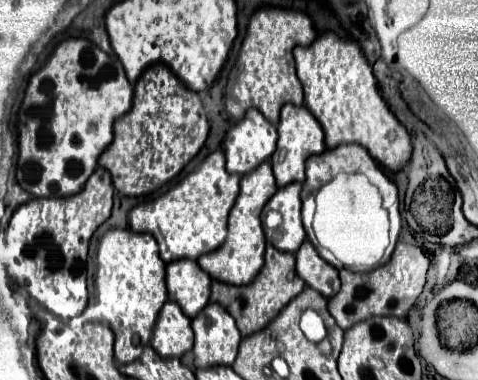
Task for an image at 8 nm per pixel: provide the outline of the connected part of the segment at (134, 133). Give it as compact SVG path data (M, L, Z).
M157 63L157 65L149 67L137 79L133 105L123 117L119 117L115 121L113 141L99 157L99 165L111 173L113 185L117 191L121 191L125 195L147 195L181 173L181 169L203 147L207 133L209 133L209 121L203 113L203 101L201 101L199 93L193 93L191 89L187 89L167 65Z

